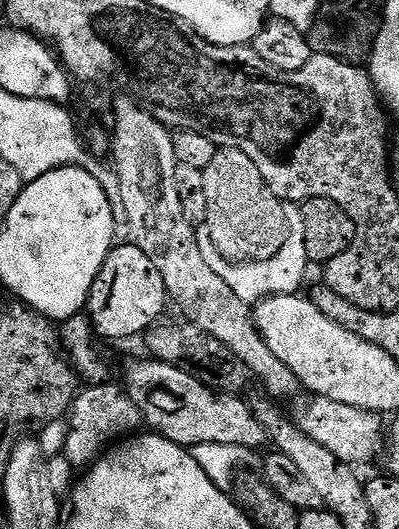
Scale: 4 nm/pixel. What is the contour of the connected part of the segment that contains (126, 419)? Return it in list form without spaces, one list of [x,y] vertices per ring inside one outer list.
[[[109,384],[81,389],[67,415],[66,425],[68,435],[64,444],[63,457],[69,458],[73,467],[88,468],[105,453],[106,448],[111,447],[117,440],[139,431],[142,419],[140,409],[134,404],[134,400],[123,385]]]

